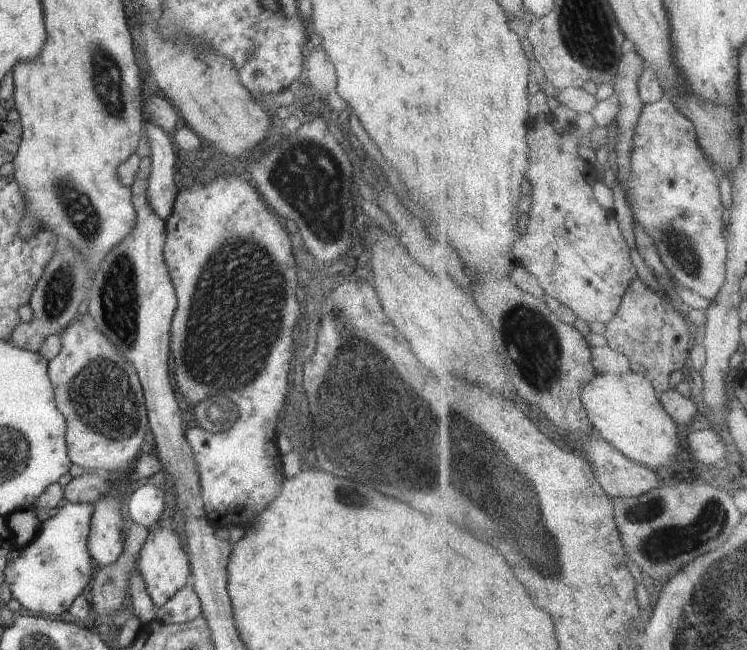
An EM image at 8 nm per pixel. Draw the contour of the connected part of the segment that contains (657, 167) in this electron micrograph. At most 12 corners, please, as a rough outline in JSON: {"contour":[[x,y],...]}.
{"contour":[[672,100],[645,105],[625,188],[673,278],[714,300],[722,180]]}

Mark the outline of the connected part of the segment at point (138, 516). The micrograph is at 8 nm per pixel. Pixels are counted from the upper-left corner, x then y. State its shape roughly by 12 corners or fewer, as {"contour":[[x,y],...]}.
{"contour":[[147,483],[132,492],[127,519],[150,530],[164,508],[164,492]]}

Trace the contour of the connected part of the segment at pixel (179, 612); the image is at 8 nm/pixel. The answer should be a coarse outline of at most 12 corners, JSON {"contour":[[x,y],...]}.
{"contour":[[190,584],[179,590],[156,617],[173,625],[202,614]]}

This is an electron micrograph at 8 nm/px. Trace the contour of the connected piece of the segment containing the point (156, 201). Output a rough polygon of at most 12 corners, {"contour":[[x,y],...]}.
{"contour":[[149,119],[152,161],[146,200],[165,221],[179,191],[170,136]]}

